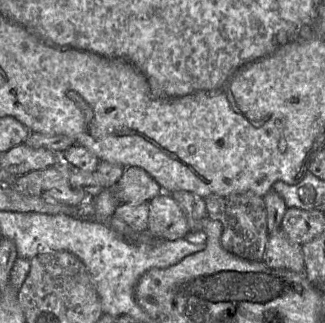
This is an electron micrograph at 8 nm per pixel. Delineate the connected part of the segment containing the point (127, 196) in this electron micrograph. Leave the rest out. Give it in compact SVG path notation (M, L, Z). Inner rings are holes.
M134 166L125 168L122 177L112 189L120 204L141 204L166 193L144 169Z

